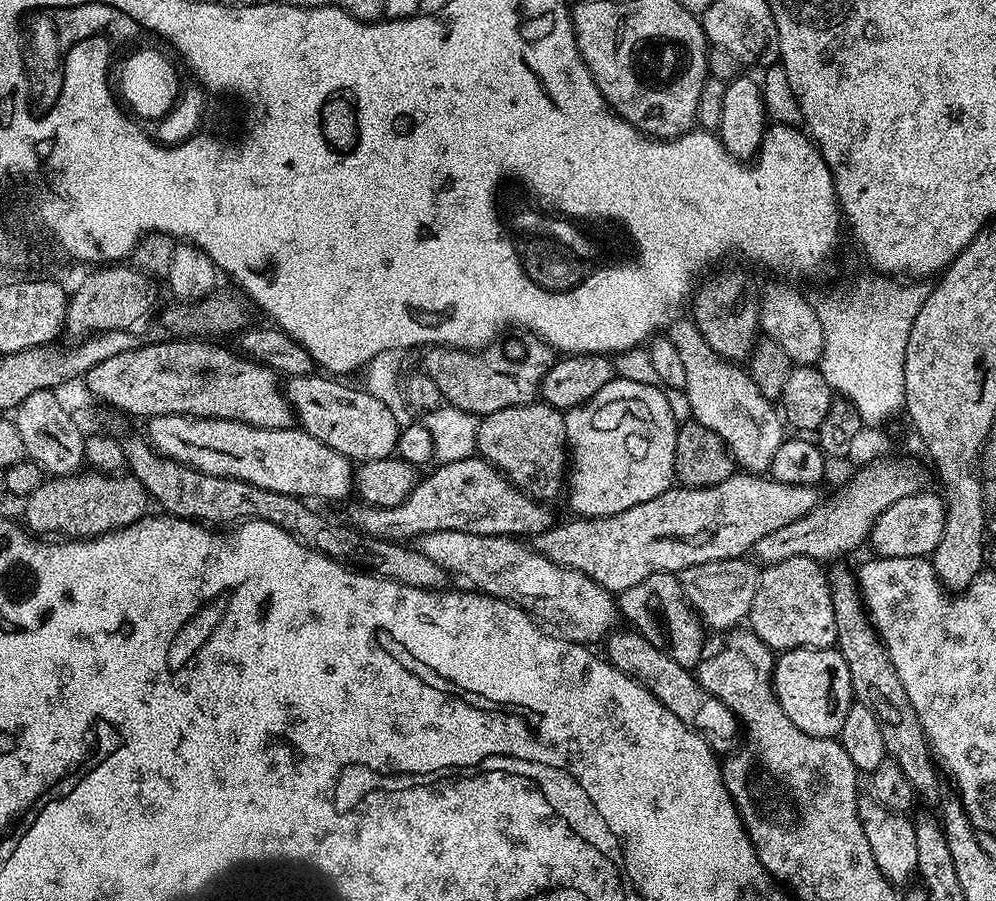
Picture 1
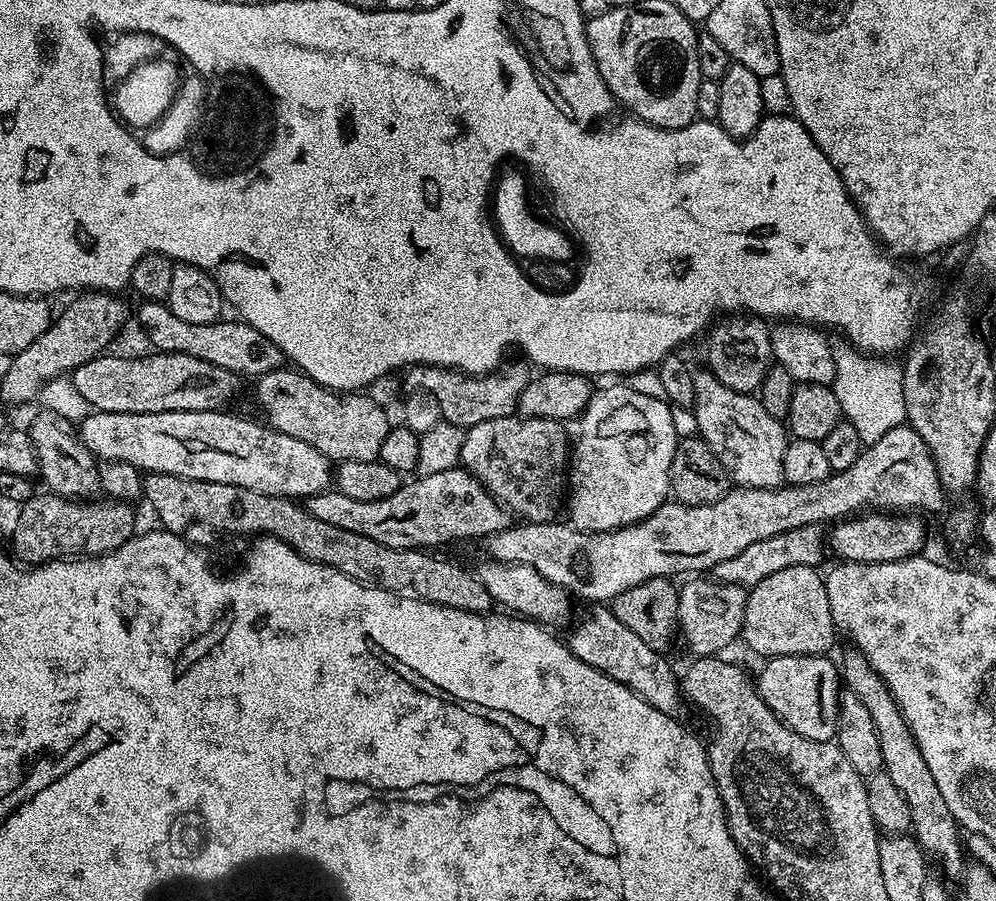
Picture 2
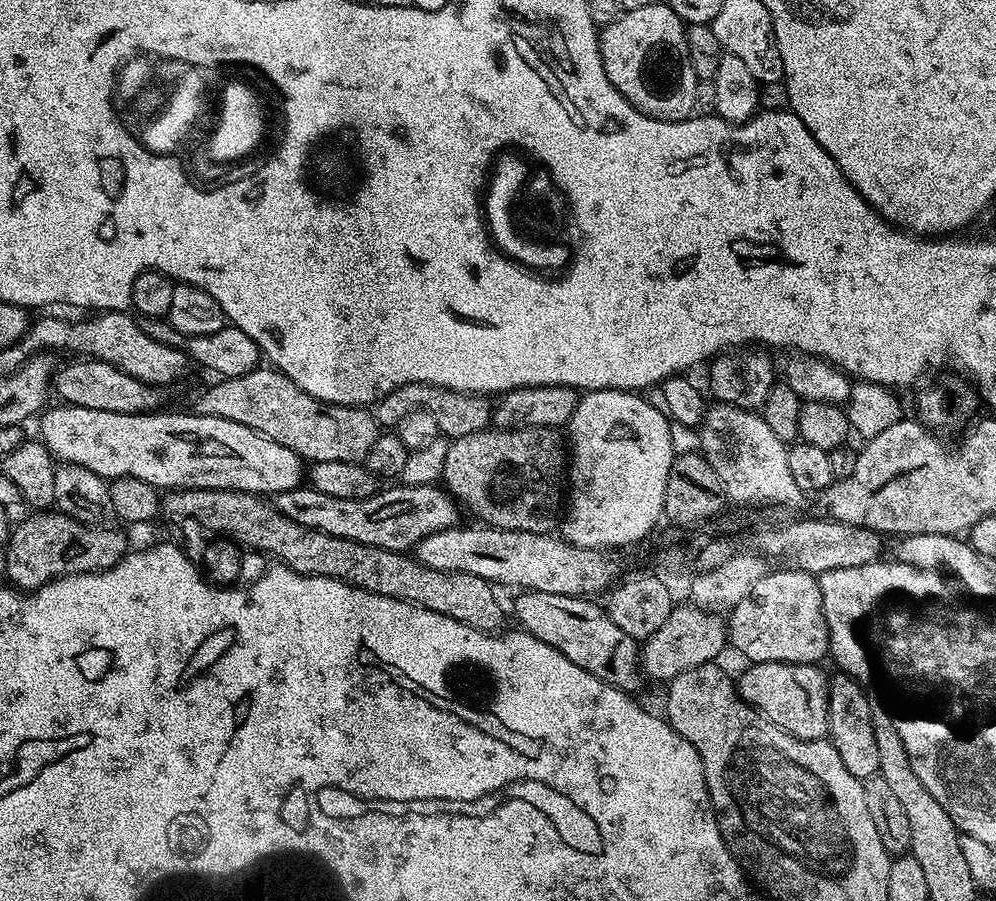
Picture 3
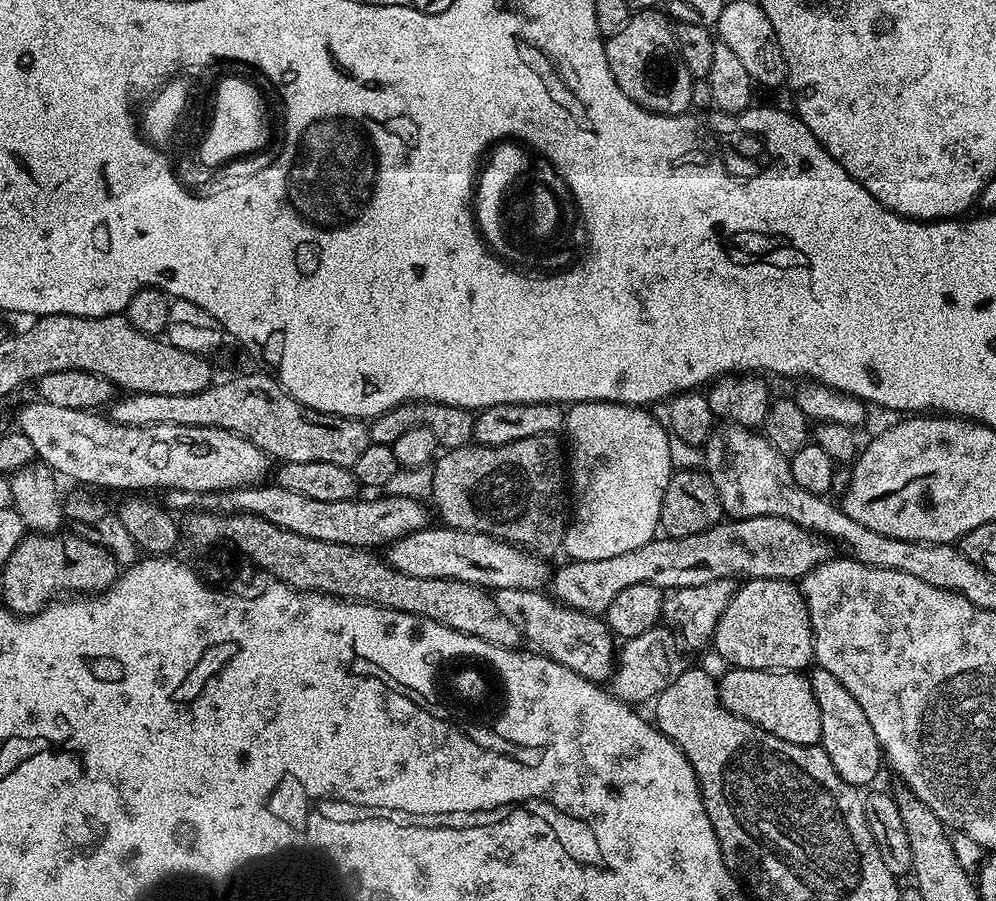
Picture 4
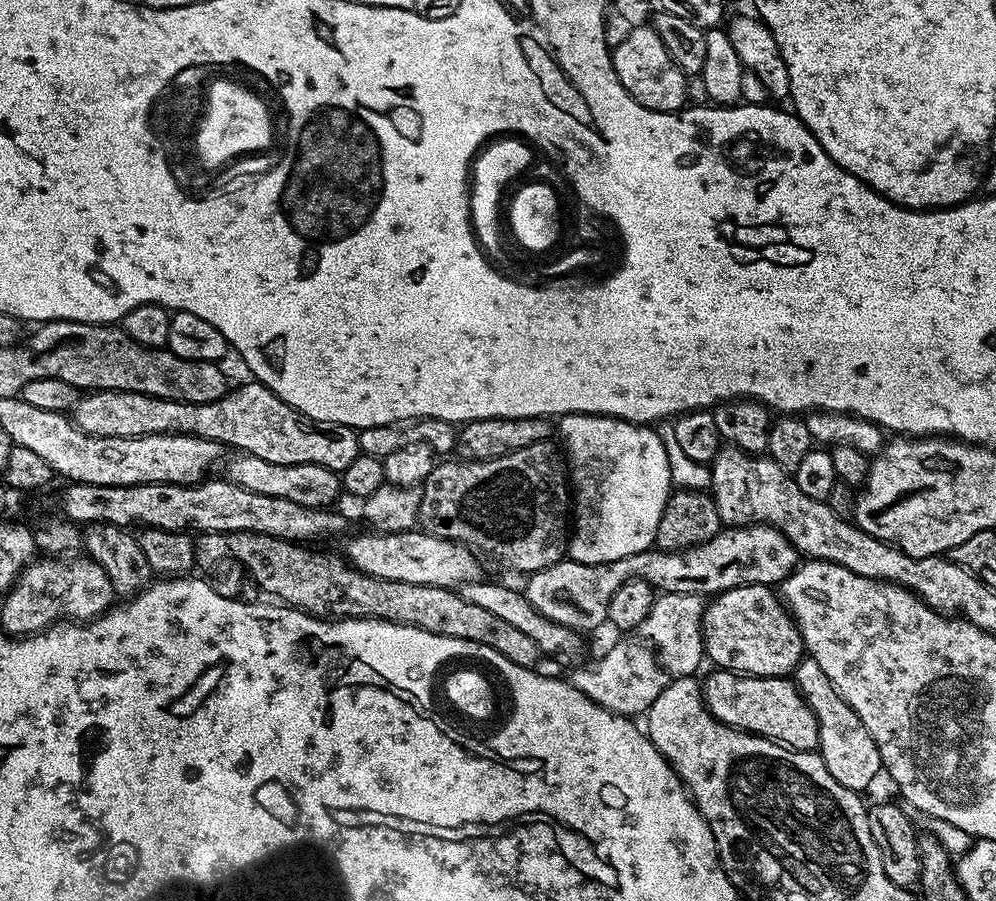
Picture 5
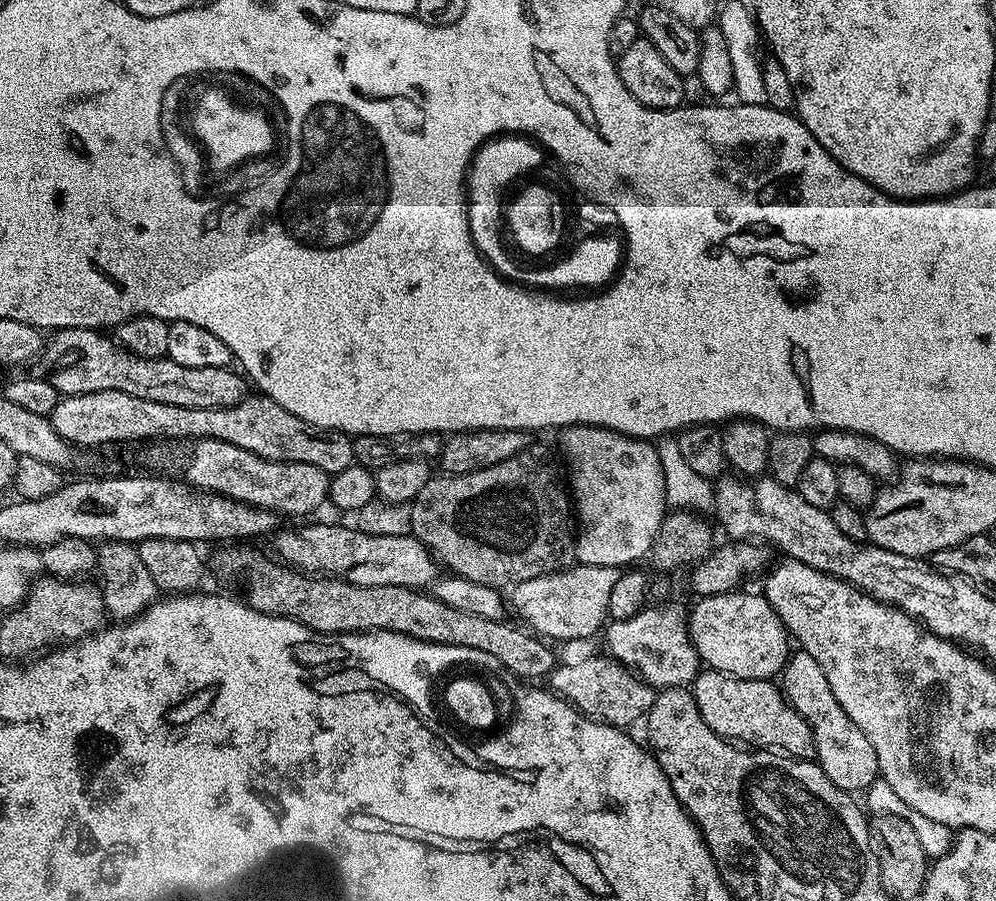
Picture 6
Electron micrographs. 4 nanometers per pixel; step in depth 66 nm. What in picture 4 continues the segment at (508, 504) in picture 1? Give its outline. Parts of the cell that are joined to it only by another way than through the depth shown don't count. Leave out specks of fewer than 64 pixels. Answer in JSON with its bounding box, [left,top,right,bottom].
[203,482,429,549]

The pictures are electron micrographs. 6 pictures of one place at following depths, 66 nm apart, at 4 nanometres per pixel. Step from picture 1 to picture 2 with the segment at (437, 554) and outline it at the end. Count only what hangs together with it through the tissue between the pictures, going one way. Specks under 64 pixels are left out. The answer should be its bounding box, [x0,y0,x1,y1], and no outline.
[474,558,573,626]

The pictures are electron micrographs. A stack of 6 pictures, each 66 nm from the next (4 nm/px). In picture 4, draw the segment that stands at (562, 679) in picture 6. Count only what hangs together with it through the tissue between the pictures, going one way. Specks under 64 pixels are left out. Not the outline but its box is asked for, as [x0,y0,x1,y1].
[610,626,686,706]

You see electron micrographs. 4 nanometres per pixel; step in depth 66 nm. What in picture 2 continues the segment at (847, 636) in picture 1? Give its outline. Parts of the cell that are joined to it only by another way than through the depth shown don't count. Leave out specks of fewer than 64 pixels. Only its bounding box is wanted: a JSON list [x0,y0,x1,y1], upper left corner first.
[842,650,966,877]

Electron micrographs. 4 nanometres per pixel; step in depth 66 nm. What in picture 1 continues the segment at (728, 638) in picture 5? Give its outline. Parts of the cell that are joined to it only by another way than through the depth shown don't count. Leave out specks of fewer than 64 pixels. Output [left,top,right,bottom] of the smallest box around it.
[747,558,836,653]

